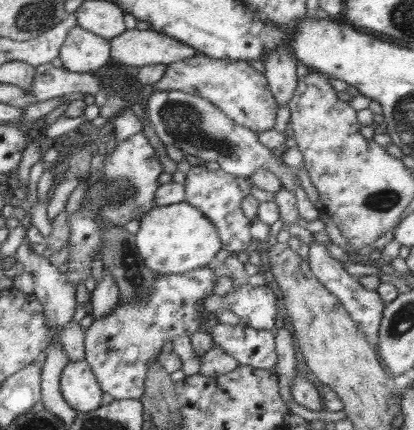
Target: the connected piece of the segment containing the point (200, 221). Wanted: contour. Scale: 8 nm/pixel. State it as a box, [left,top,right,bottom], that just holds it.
[135,201,222,274]

